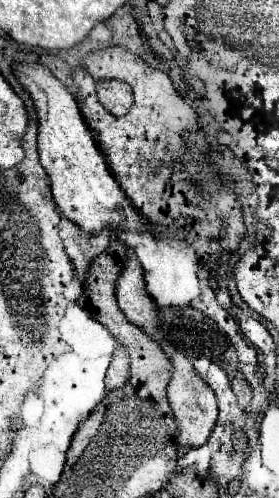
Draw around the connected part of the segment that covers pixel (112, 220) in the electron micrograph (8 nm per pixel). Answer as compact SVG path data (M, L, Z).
M20 64L16 68L20 84L30 92L40 124L38 124L38 152L44 170L50 176L52 194L60 214L78 224L88 234L96 234L104 228L122 232L148 232L150 224L140 218L116 178L112 176L104 156L100 154L92 130L84 124L78 102L74 96L52 76L52 72L40 64Z

